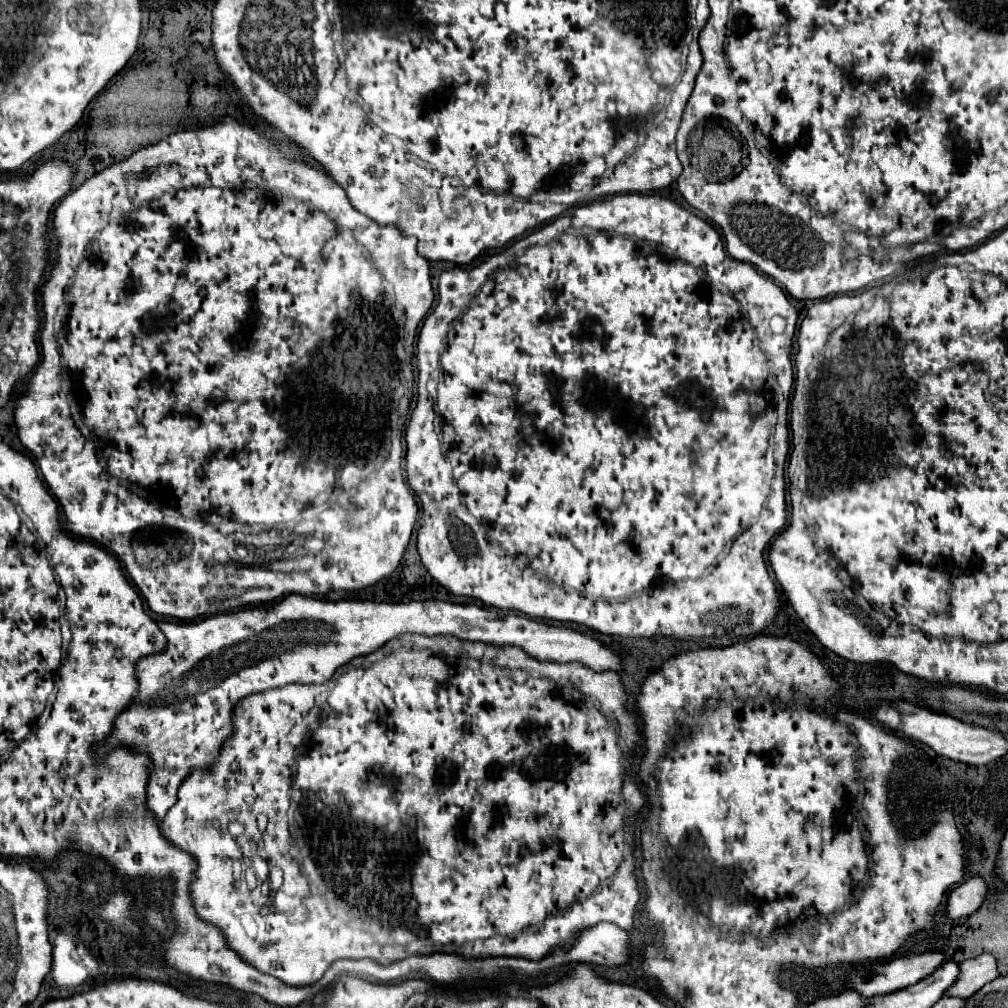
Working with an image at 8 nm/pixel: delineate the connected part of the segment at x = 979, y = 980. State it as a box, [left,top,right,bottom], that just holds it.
[944,954,998,998]

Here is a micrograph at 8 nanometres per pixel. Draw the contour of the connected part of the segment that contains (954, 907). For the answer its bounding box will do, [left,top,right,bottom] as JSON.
[944,876,988,920]

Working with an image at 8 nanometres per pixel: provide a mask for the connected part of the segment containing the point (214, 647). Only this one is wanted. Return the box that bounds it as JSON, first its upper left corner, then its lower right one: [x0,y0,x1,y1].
[92,594,622,820]

